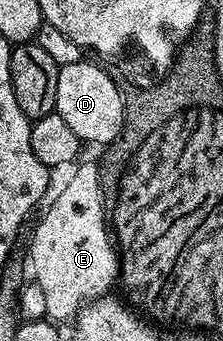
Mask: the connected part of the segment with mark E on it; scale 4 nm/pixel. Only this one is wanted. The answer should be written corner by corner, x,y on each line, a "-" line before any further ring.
89,162
83,164
80,163
76,169
77,172
68,180
67,184
62,188
61,192
58,194
57,198
52,202
51,206
48,208
43,221
41,221
31,240
31,246
29,248
29,260
31,262
31,268
33,274
31,274
32,279
41,286
46,299
47,315
48,319
55,321
56,323
62,324
69,320
69,322
74,321
76,317
80,314
83,306
88,306
90,303
96,299
104,297
110,290
108,290
113,284
116,285
118,278
120,277
120,257
116,247
114,246
109,226
107,223
107,208
103,206
103,198
105,199
104,191
101,187
101,173
100,167
94,163

